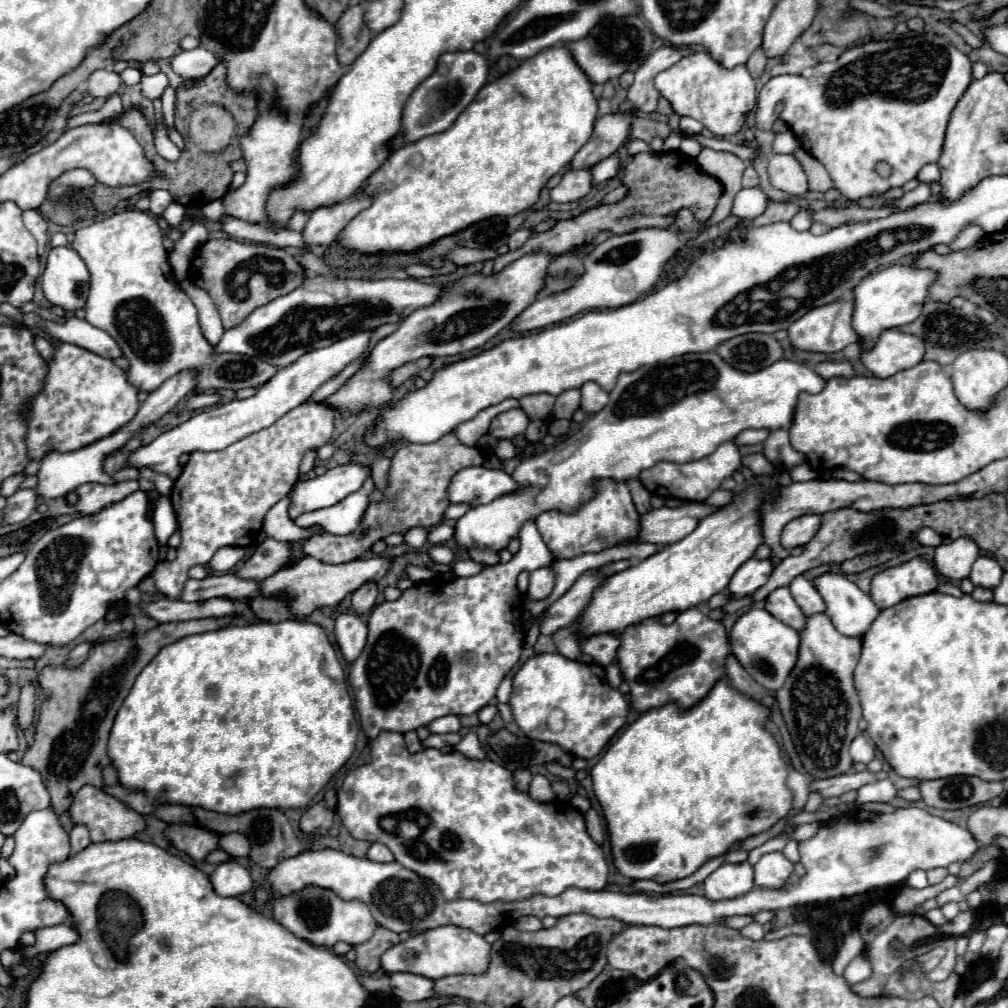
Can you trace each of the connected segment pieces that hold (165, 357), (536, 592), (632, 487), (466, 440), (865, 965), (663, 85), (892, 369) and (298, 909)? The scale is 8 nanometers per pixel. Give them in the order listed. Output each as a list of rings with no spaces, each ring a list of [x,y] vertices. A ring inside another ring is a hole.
[[[123,209],[121,213],[91,223],[89,227],[77,229],[71,245],[81,255],[81,259],[85,261],[91,273],[85,319],[91,325],[107,331],[119,343],[119,347],[125,353],[125,359],[129,359],[131,363],[127,377],[141,391],[155,391],[155,387],[159,387],[165,379],[185,369],[199,369],[197,389],[233,389],[233,391],[243,387],[259,387],[277,373],[277,367],[263,359],[233,355],[233,353],[213,355],[213,347],[201,335],[195,305],[191,303],[187,293],[175,283],[173,269],[167,261],[167,251],[161,241],[161,229],[151,213],[137,209]]]
[[[541,567],[541,569],[535,569],[531,571],[531,579],[529,579],[529,591],[527,591],[527,597],[529,599],[547,599],[551,595],[555,587],[555,573],[551,567]]]
[[[629,479],[629,481],[627,481],[627,487],[629,487],[629,491],[631,491],[635,509],[637,509],[639,513],[649,511],[649,509],[651,509],[651,505],[649,505],[649,491],[641,485],[641,481],[639,481],[639,479]]]
[[[493,405],[493,407],[483,409],[475,419],[471,419],[471,421],[467,421],[467,423],[461,423],[461,425],[455,429],[457,439],[459,439],[463,445],[467,445],[467,447],[475,447],[477,441],[485,435],[485,429],[489,427],[491,419],[493,419],[495,415],[499,415],[499,413],[501,413],[501,405]]]
[[[859,955],[859,957],[855,957],[855,959],[849,963],[849,967],[845,969],[843,977],[845,977],[851,985],[855,985],[855,983],[861,983],[861,981],[869,979],[871,973],[873,973],[873,969],[871,969],[869,959],[867,959],[865,955]]]
[[[705,51],[683,57],[667,71],[661,71],[655,77],[655,87],[671,103],[677,115],[687,115],[701,121],[717,137],[737,133],[743,127],[747,113],[755,109],[757,101],[755,79],[749,75],[745,65],[725,69]]]
[[[897,329],[883,331],[871,349],[861,343],[859,347],[861,363],[881,379],[923,361],[923,339],[915,339],[915,335],[907,335]]]
[[[303,887],[289,895],[273,899],[273,917],[289,929],[295,937],[315,943],[319,947],[333,947],[337,941],[349,945],[359,945],[371,939],[377,921],[373,919],[369,907],[361,901],[345,901],[333,889],[323,887]]]

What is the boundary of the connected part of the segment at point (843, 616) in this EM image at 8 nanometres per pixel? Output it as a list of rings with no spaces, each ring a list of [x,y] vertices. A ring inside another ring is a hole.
[[[823,573],[813,579],[813,585],[825,601],[825,615],[845,637],[863,637],[879,615],[873,599],[841,573]]]

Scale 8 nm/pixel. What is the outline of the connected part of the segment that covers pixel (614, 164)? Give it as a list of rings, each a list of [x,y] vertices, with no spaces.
[[[613,153],[609,157],[605,157],[601,163],[597,163],[593,167],[593,185],[599,185],[603,181],[609,181],[613,179],[621,169],[621,157],[619,153]]]

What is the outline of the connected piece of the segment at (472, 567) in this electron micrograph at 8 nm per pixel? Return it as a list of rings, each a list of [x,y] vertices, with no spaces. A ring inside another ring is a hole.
[[[467,559],[467,561],[457,561],[457,563],[453,563],[451,573],[453,573],[455,577],[471,577],[471,575],[477,575],[481,569],[483,569],[483,567],[479,567],[479,563],[471,563],[471,559]]]

